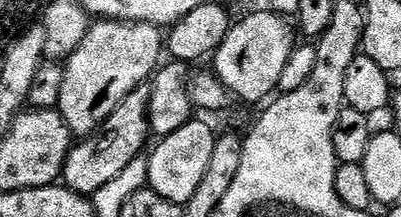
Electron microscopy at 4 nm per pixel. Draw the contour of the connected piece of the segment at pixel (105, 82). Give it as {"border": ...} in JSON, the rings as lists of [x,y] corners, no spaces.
{"border":[[[95,21],[84,40],[80,40],[80,48],[76,48],[76,52],[72,52],[64,62],[63,84],[56,109],[64,116],[71,135],[85,136],[96,132],[100,124],[104,124],[104,120],[120,108],[120,100],[124,100],[128,92],[143,85],[157,71],[163,61],[162,54],[164,58],[164,34],[159,27],[147,22]]]}

